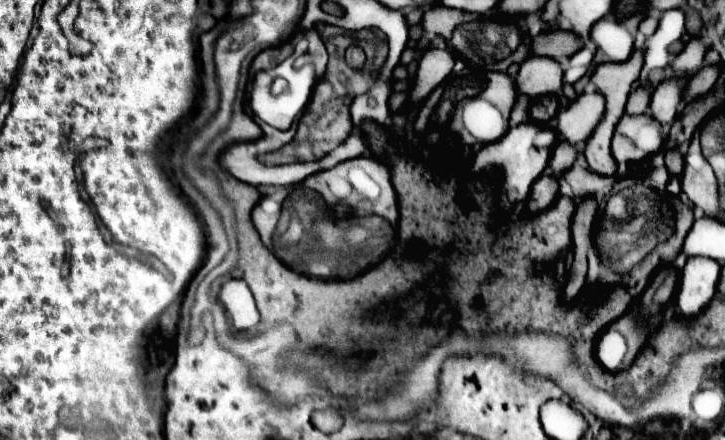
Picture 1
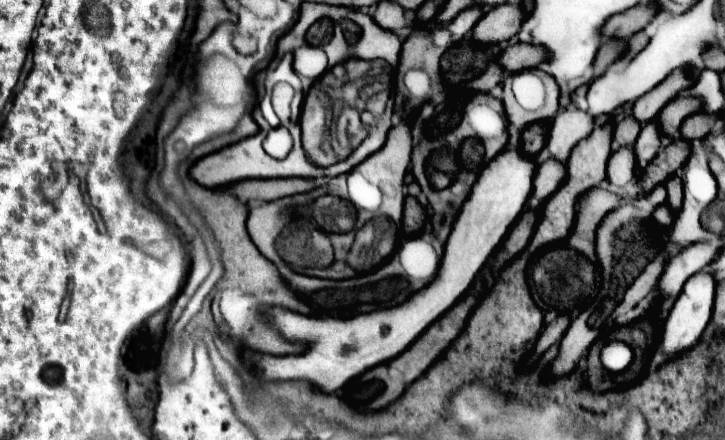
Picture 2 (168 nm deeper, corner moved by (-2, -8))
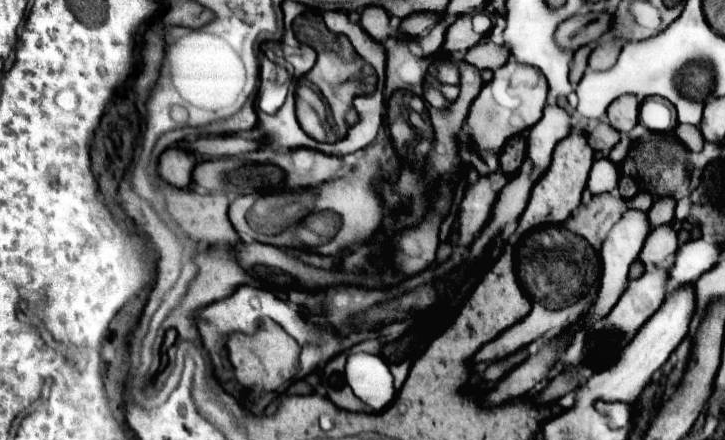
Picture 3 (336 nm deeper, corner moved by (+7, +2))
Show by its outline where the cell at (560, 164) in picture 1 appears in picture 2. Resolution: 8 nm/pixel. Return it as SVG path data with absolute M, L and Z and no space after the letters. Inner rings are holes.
M548 158L546 162L538 164L536 176L532 182L532 196L528 198L530 208L538 212L542 208L542 204L548 200L548 196L552 196L558 190L564 176L566 176L564 164L554 158Z

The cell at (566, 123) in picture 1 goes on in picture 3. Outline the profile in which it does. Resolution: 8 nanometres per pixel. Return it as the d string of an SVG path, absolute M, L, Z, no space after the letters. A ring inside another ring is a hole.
M545 106L543 118L529 130L527 158L533 162L533 176L543 176L559 140L571 132L571 116L561 106Z

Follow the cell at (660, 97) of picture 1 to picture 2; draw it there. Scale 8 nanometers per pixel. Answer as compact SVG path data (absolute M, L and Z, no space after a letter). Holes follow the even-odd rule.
M648 122L642 126L640 130L640 136L634 144L634 156L636 156L636 162L640 166L646 166L658 152L660 148L660 132L658 132L658 124L656 122Z

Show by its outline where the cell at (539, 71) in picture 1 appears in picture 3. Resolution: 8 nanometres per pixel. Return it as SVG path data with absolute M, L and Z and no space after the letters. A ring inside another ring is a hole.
M541 76L539 84L523 98L511 98L509 94L493 94L493 80L485 84L477 100L471 104L471 112L469 112L469 128L471 128L471 138L475 140L477 152L481 154L485 150L499 150L507 138L529 130L541 118L545 108L545 98L547 98L545 76Z

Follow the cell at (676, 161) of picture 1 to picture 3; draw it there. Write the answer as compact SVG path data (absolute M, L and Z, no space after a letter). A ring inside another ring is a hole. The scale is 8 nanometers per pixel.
M659 198L653 202L651 210L647 212L649 216L649 224L655 228L655 226L661 226L665 222L673 222L675 218L675 200L673 198Z

